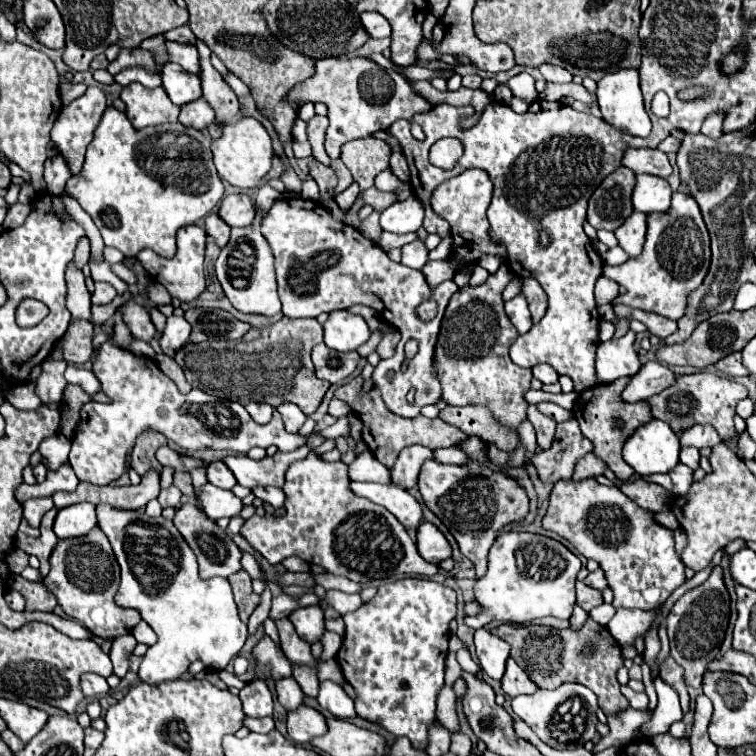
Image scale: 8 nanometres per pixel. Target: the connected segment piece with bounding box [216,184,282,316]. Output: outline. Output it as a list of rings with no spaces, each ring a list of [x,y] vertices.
[[[268,184],[262,186],[258,190],[258,196],[256,196],[258,210],[256,210],[256,218],[254,218],[252,226],[250,228],[248,226],[246,228],[232,228],[232,236],[230,236],[228,244],[222,248],[222,252],[216,260],[218,282],[222,284],[228,300],[240,312],[260,312],[260,314],[268,314],[268,316],[280,312],[280,300],[278,300],[278,294],[276,294],[274,254],[270,250],[270,244],[266,242],[266,238],[262,238],[262,232],[260,232],[260,226],[262,226],[260,222],[262,222],[264,214],[280,198],[282,198],[280,192],[270,188]]]

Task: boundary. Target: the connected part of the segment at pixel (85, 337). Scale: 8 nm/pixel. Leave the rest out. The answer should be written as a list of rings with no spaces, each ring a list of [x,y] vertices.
[[[74,320],[68,326],[64,338],[64,360],[74,364],[86,364],[92,358],[94,326],[88,320]]]

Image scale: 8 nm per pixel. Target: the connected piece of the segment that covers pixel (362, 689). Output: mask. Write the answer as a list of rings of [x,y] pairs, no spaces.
[[[402,578],[378,588],[376,596],[358,610],[344,616],[346,634],[340,652],[336,654],[344,678],[356,690],[356,714],[370,720],[390,734],[406,736],[414,748],[426,750],[428,730],[436,720],[436,698],[444,688],[444,670],[450,638],[450,622],[458,614],[456,592],[428,578]]]

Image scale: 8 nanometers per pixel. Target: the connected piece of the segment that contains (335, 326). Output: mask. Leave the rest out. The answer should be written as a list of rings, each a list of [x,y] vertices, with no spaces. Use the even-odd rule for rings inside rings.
[[[336,310],[324,324],[324,344],[338,352],[358,350],[370,338],[370,328],[362,316]]]

